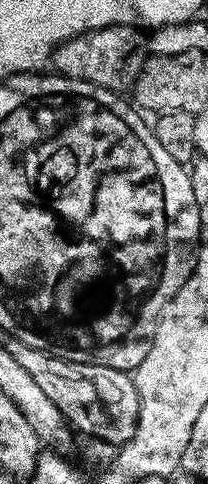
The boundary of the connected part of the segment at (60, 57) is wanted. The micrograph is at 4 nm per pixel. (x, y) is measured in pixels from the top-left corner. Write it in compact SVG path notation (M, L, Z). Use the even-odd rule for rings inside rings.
M134 25L103 27L100 31L86 31L75 39L68 39L51 55L50 66L58 74L67 79L81 83L92 83L95 87L103 87L106 91L116 93L130 92L143 67L147 64L147 39L142 30Z

